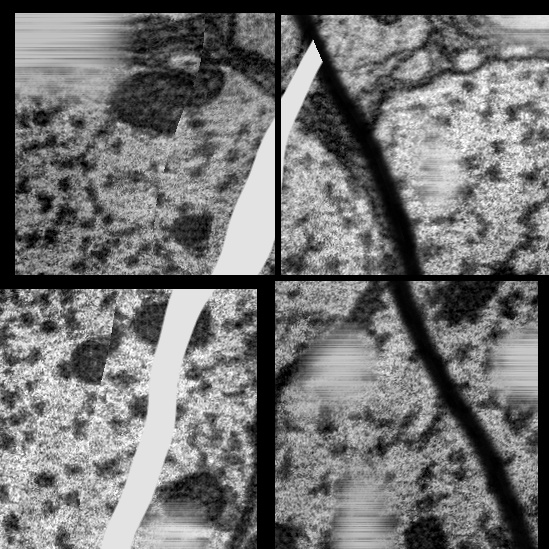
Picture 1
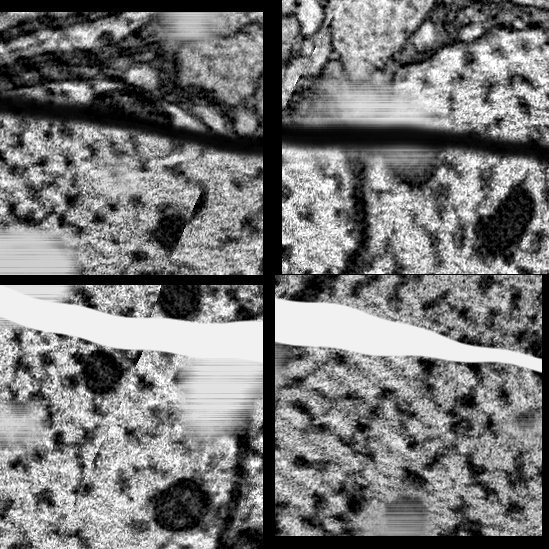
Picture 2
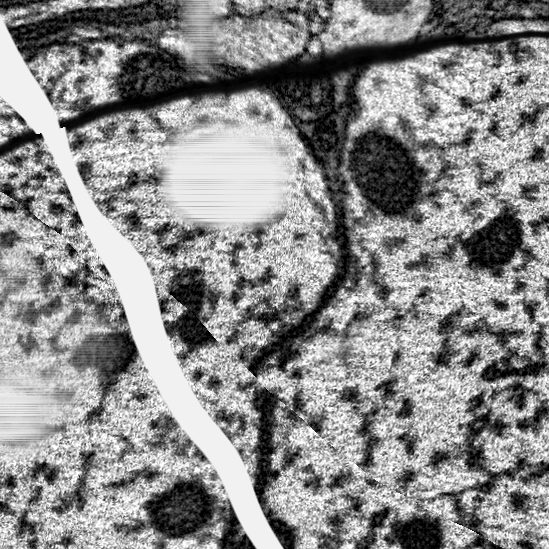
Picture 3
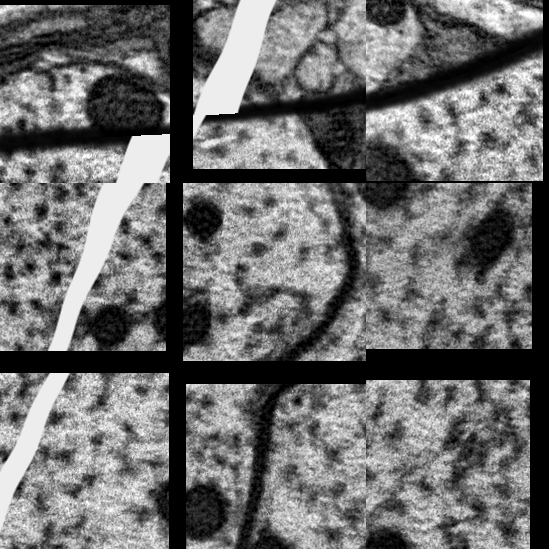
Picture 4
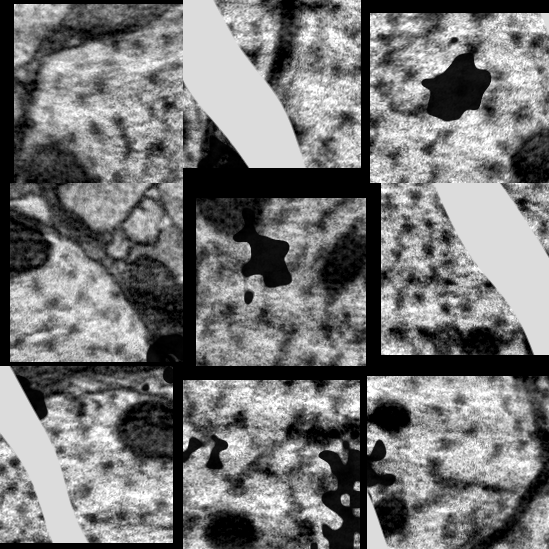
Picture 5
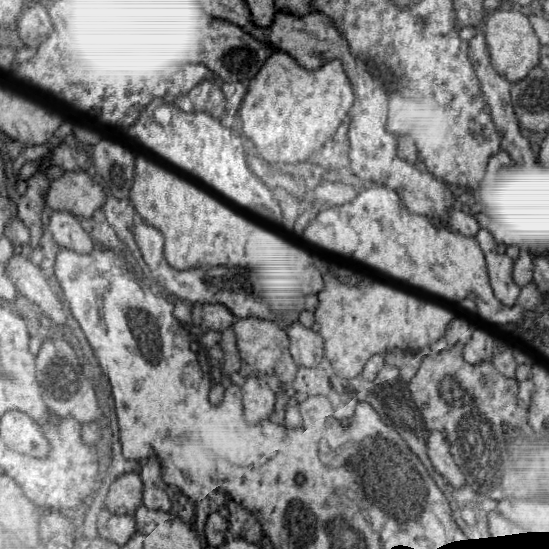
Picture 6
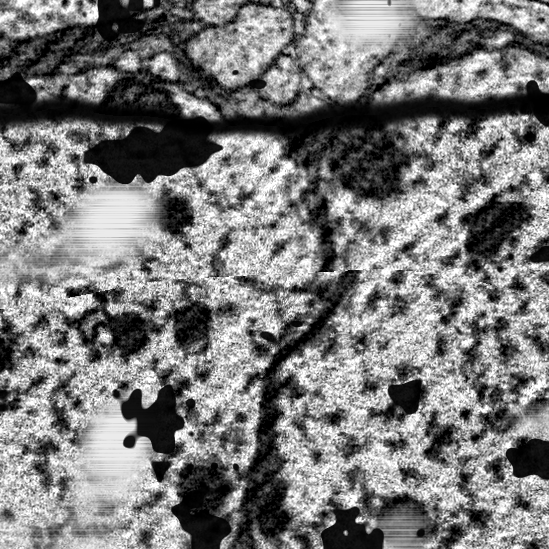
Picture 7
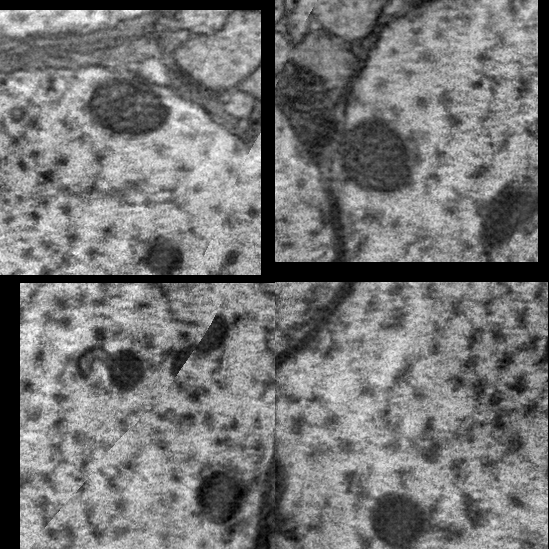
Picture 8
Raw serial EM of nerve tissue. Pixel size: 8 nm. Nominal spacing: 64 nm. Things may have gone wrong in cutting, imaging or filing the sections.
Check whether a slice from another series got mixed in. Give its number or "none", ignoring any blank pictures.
6

